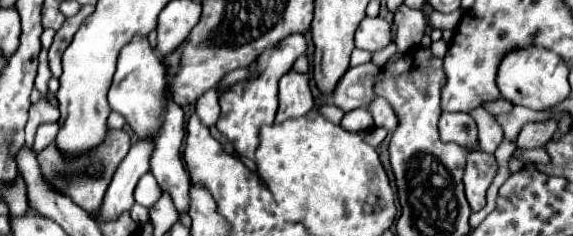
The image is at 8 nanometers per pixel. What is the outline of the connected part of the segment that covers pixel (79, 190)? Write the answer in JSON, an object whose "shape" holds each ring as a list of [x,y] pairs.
{"shape":[[[110,129],[104,143],[100,143],[98,147],[82,155],[64,155],[62,151],[58,153],[56,143],[50,143],[44,151],[36,153],[36,159],[40,163],[40,171],[46,183],[50,183],[52,187],[58,187],[62,195],[68,195],[70,199],[74,199],[74,203],[78,203],[78,207],[82,207],[84,211],[98,211],[104,201],[110,179],[118,169],[120,161],[126,157],[130,145],[132,145],[130,135],[124,129]]]}

